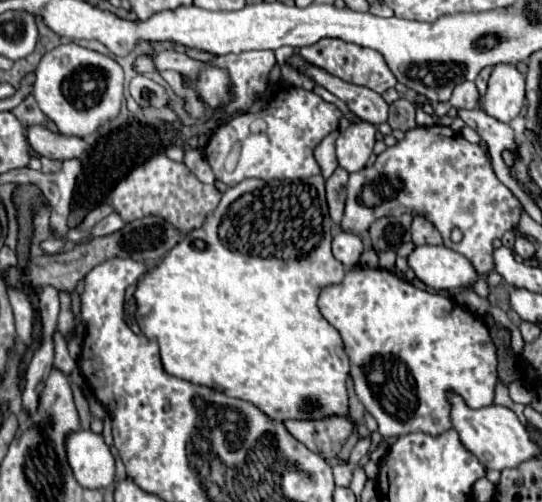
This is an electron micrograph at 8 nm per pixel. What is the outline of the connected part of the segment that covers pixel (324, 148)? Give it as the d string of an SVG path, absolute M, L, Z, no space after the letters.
M339 131L329 133L315 149L315 159L321 165L321 173L327 179L335 169L337 169L337 157L335 157L335 139L337 139Z

